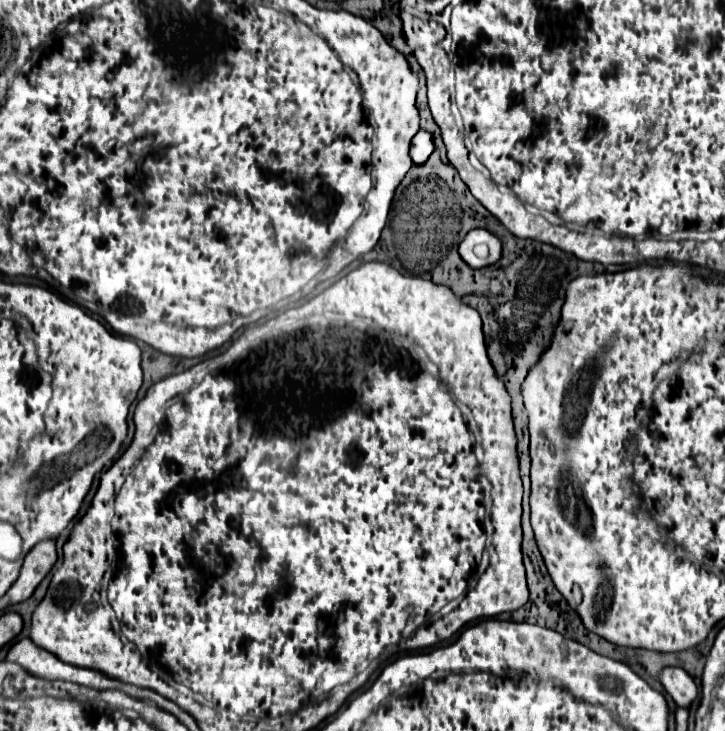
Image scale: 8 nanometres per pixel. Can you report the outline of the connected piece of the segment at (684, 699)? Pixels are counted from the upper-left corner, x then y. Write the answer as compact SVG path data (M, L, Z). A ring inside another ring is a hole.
M664 668L660 672L660 682L674 698L674 702L682 708L690 708L690 704L698 696L698 686L682 668Z

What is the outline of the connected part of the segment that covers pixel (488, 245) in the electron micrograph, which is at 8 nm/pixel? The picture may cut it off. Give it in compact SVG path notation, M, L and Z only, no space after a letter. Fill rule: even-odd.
M482 228L470 230L458 246L458 252L470 268L492 266L502 258L502 240Z

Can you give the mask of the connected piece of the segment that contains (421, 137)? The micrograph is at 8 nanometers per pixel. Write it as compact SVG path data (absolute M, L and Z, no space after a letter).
M420 130L410 144L410 156L414 160L414 164L424 164L428 160L428 156L434 152L434 142L432 142L432 134L426 130Z

